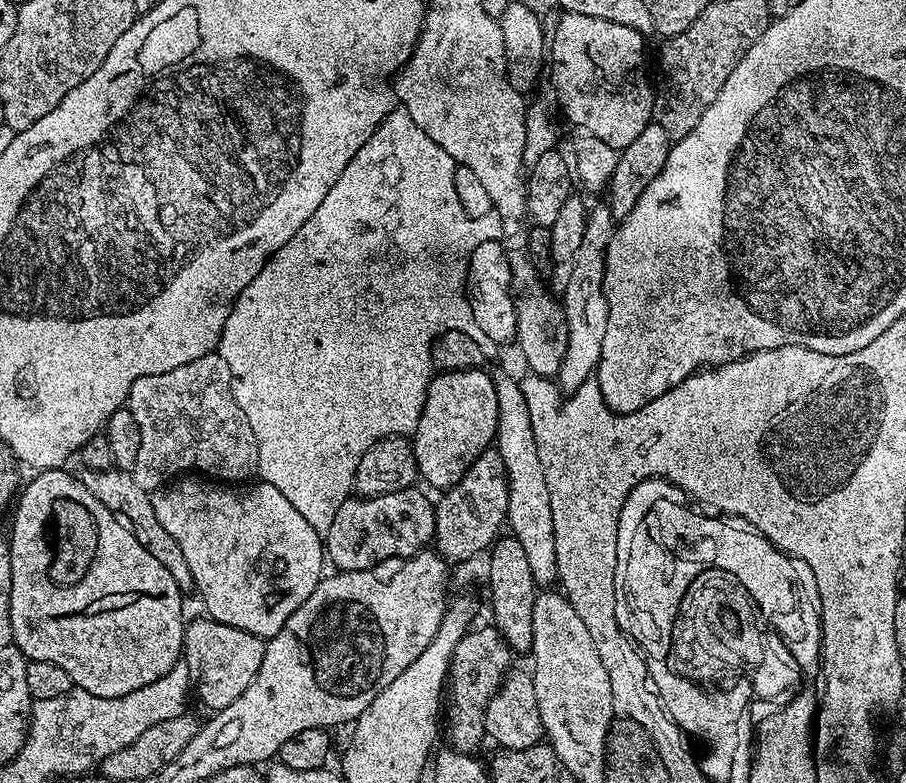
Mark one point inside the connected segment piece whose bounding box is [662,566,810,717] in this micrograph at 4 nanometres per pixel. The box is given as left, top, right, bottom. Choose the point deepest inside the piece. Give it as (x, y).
(720, 638)

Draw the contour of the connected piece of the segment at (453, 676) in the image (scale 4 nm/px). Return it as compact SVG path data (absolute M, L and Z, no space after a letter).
M494 626L473 627L454 646L452 661L448 667L446 681L446 724L447 743L457 752L475 753L480 743L485 743L486 706L499 690L500 684L513 667L514 653L502 634Z

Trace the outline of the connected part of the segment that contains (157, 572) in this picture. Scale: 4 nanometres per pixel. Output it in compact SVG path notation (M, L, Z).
M45 468L35 473L36 477L32 481L23 485L22 491L19 493L18 499L15 501L14 509L16 513L12 516L12 536L8 540L8 553L10 554L10 574L12 575L12 585L10 586L10 622L12 623L12 643L24 653L28 660L41 660L42 662L54 662L54 666L62 666L62 670L66 670L66 674L70 674L73 685L82 690L89 691L92 695L99 698L118 698L124 694L131 694L142 687L154 683L158 678L162 678L181 658L184 650L184 629L186 627L186 615L184 616L184 600L178 582L174 582L174 578L170 578L170 570L166 570L166 566L162 566L162 562L158 562L158 558L154 558L154 554L150 554L150 550L146 550L142 546L142 542L138 542L138 538L134 538L134 534L130 534L130 530L126 526L122 526L122 522L118 522L114 518L114 514L110 514L110 510L106 510L106 506L102 506L102 502L98 502L98 498L94 498L94 494L90 494L90 490L86 490L86 486L75 475L71 476L68 470L64 468Z

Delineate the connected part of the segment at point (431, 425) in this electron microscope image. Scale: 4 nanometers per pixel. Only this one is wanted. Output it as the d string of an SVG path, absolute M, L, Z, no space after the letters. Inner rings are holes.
M479 367L441 372L433 375L428 383L422 418L418 418L418 426L410 439L419 479L432 488L453 488L474 458L493 447L498 426L498 394L495 379L484 371Z

